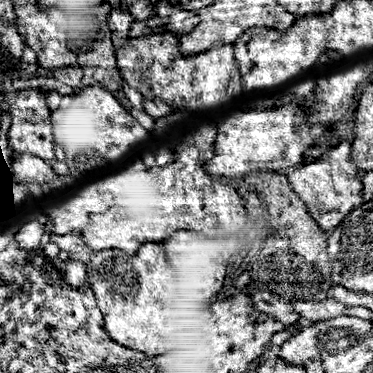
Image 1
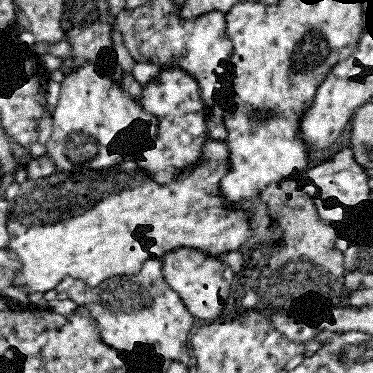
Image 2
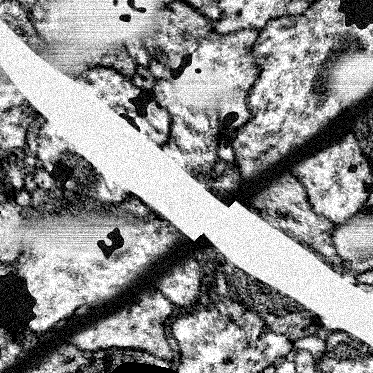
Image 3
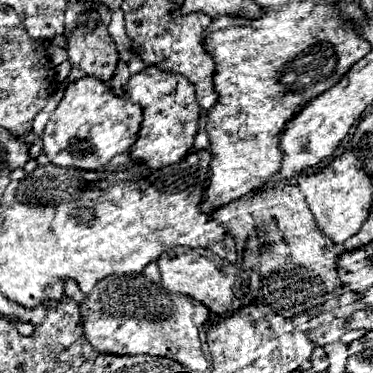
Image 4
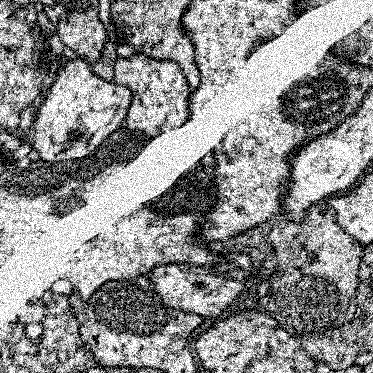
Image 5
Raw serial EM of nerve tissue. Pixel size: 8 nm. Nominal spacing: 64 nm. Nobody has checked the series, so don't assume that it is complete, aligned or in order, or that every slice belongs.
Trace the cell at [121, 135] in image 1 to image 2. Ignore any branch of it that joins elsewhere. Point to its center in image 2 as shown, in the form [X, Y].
[98, 126]

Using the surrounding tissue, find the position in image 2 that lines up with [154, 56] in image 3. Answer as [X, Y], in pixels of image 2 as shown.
[136, 56]

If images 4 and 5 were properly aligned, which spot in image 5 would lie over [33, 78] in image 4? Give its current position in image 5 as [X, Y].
[25, 49]

